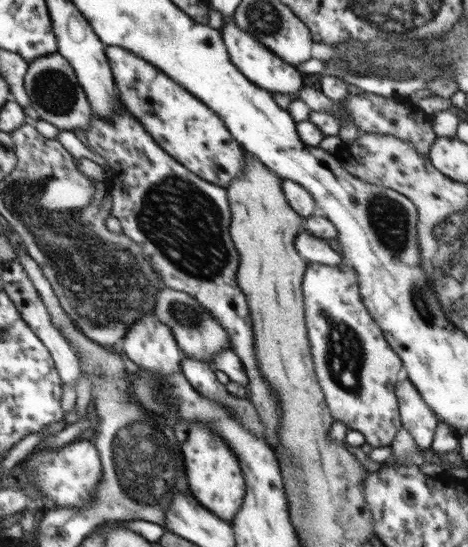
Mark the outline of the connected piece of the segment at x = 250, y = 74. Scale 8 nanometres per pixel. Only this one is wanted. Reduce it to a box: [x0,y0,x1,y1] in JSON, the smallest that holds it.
[220,16,305,98]

